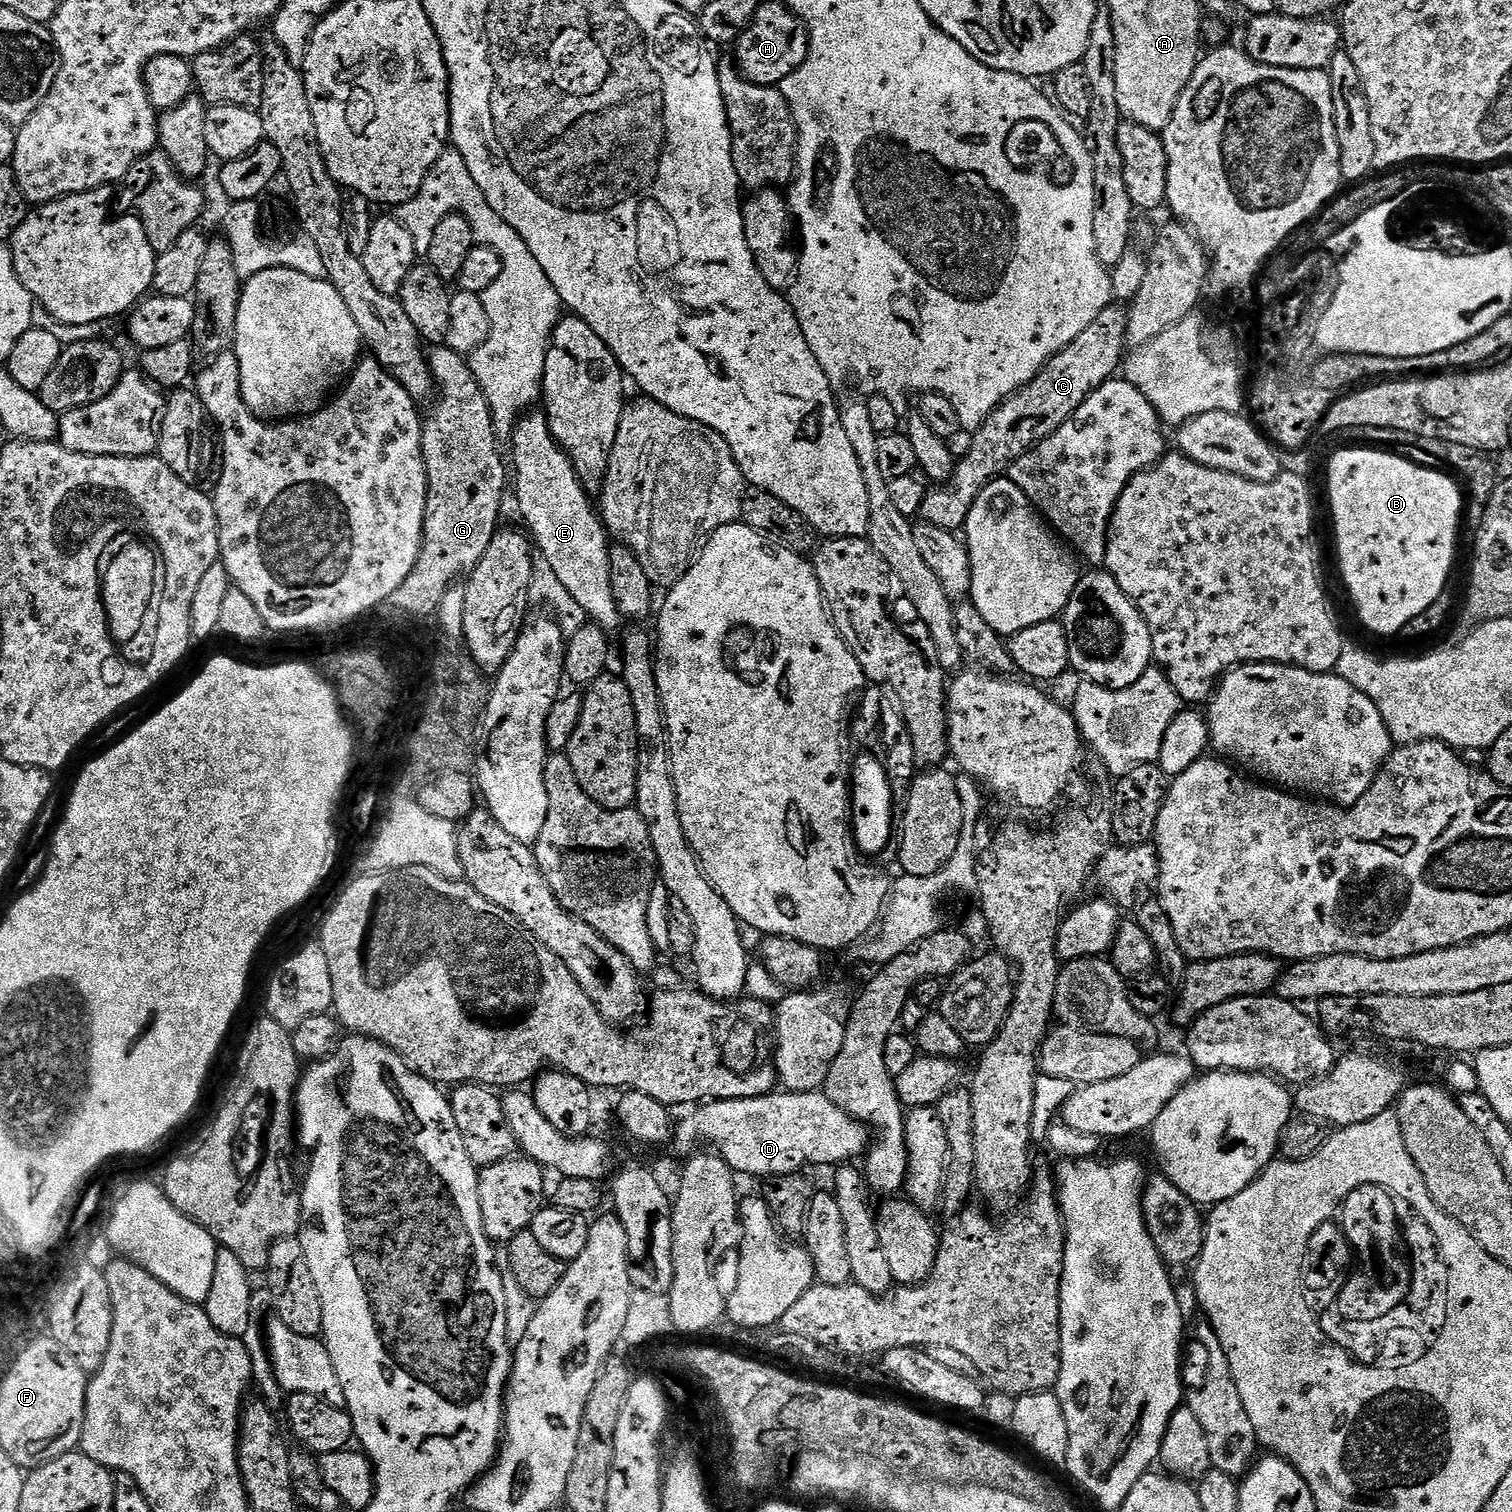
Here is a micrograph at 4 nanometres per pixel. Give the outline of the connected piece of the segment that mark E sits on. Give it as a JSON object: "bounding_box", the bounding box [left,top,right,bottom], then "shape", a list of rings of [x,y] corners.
{"bounding_box":[510,411,622,633],"shape":[[[529,411],[511,433],[510,440],[514,499],[520,506],[518,516],[524,519],[523,527],[530,533],[535,551],[550,562],[550,570],[566,586],[570,598],[582,606],[585,617],[602,631],[615,633],[622,617],[610,586],[610,533],[593,497],[578,482],[578,474],[560,443],[553,438],[543,411]]]}

